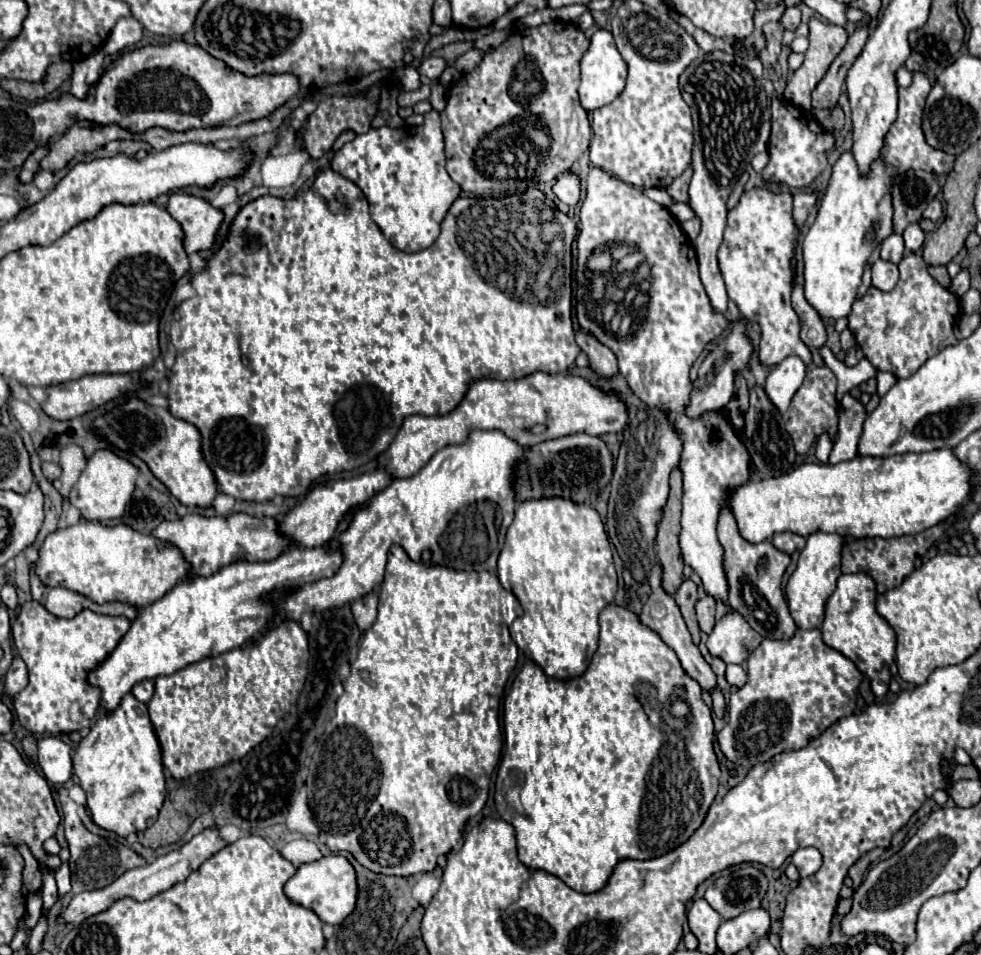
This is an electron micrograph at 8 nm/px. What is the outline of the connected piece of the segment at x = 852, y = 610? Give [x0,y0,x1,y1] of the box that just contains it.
[822,573,896,697]

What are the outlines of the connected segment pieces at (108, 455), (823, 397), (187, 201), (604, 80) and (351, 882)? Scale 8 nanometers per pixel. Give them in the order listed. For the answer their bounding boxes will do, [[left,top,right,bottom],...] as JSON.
[[68,451,138,521],[786,367,838,455],[166,193,224,255],[578,29,626,111],[284,855,358,925]]

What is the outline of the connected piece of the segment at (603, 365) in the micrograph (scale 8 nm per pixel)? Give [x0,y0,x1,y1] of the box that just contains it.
[576,329,618,377]

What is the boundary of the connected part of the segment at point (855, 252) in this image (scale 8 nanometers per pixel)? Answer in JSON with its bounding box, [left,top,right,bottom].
[802,71,956,319]

